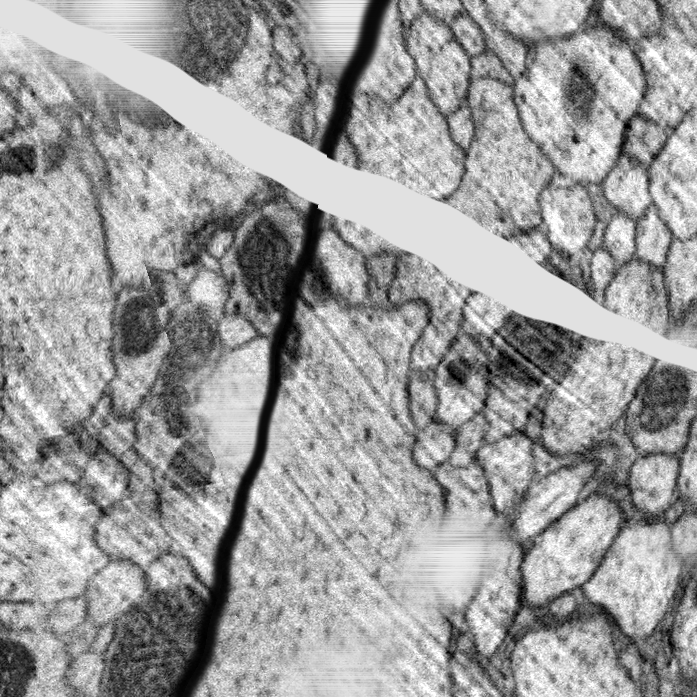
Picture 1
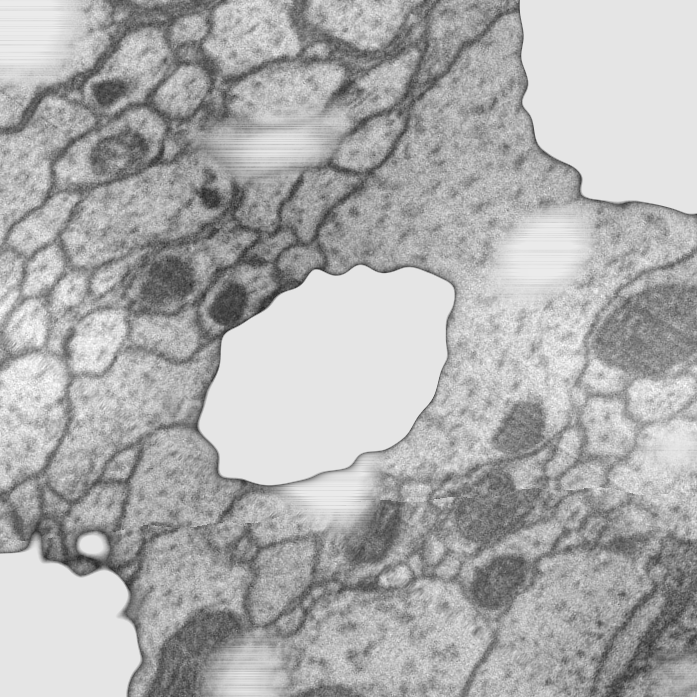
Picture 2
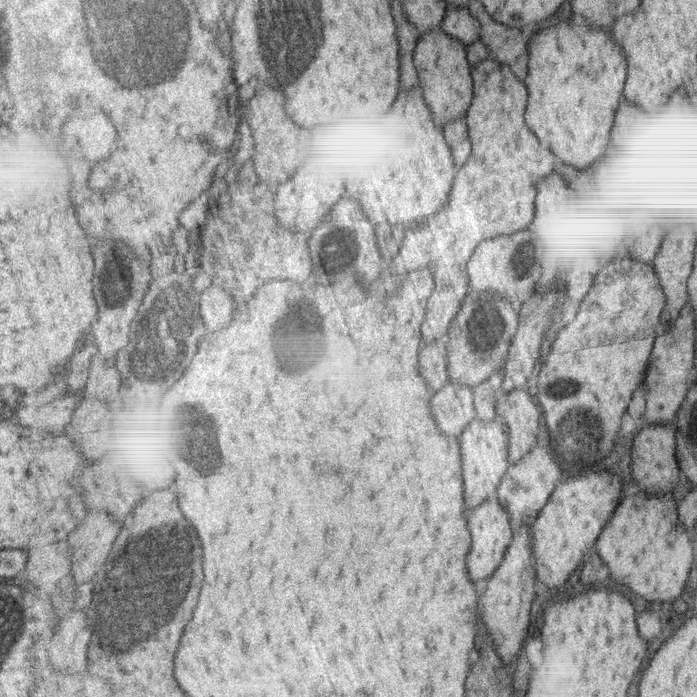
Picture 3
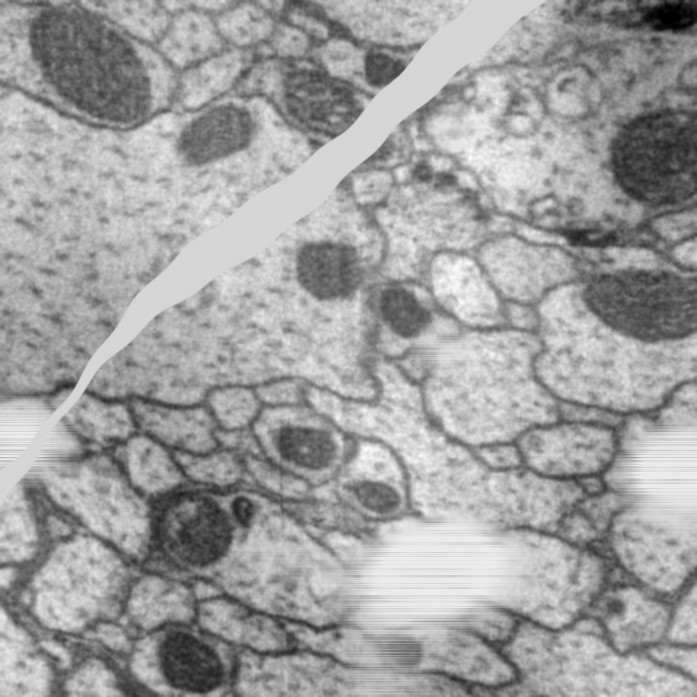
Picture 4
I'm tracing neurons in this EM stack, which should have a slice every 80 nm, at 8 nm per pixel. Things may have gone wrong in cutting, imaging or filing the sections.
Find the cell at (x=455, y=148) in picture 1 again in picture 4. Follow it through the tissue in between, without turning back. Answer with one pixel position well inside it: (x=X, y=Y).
(x=483, y=393)

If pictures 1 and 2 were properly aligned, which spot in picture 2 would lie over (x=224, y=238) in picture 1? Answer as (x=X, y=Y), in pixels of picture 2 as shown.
(x=385, y=579)

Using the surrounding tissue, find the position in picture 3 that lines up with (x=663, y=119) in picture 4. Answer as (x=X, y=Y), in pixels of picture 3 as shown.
(x=99, y=43)

